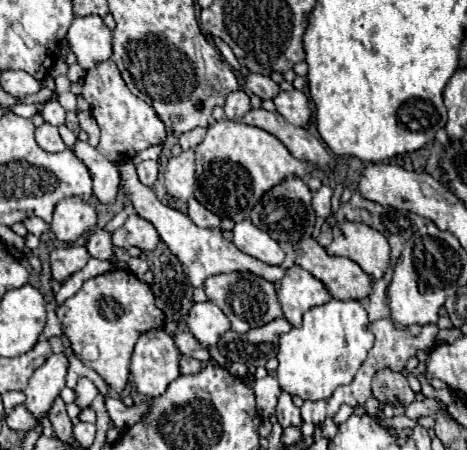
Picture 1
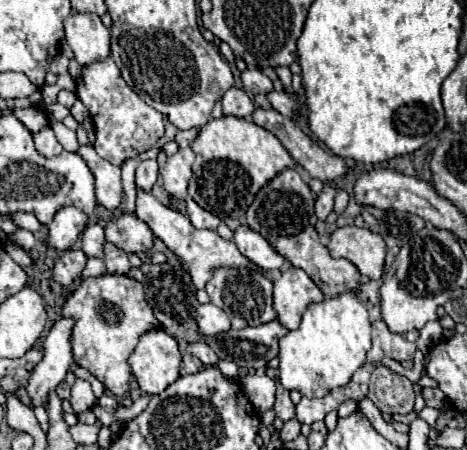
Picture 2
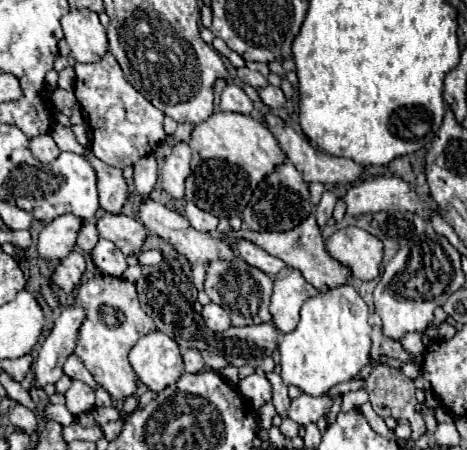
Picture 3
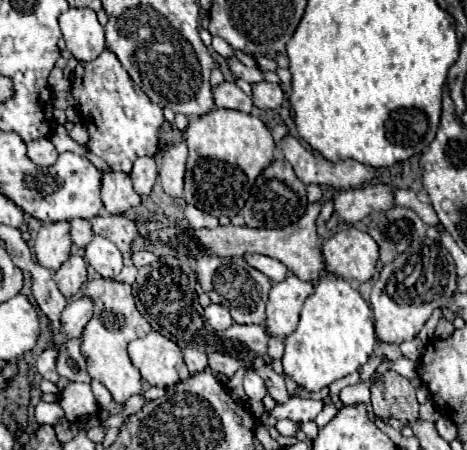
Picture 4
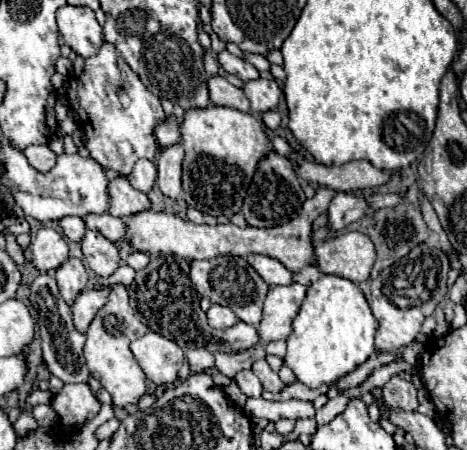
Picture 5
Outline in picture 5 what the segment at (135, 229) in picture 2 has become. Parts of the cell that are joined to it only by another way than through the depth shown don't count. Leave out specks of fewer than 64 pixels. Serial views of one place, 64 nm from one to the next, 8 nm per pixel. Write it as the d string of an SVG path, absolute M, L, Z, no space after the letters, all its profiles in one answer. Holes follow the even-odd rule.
M110 214L86 216L86 224L88 224L88 230L100 232L104 238L108 238L112 242L122 242L122 240L126 240L126 234L128 234L124 220L110 216Z

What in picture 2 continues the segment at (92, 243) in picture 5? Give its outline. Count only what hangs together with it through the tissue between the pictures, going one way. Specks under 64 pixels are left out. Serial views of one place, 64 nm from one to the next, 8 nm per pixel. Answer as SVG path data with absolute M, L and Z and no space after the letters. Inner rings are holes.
M106 244L104 248L104 262L110 274L128 274L128 270L132 268L128 262L128 254L120 248L116 248L114 244Z

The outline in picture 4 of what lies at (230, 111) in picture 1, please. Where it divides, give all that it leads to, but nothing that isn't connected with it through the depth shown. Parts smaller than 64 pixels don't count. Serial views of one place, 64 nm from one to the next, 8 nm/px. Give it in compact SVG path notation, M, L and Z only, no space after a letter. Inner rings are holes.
M222 82L214 90L214 102L218 108L230 108L240 112L250 112L254 106L252 98L248 98L234 82Z

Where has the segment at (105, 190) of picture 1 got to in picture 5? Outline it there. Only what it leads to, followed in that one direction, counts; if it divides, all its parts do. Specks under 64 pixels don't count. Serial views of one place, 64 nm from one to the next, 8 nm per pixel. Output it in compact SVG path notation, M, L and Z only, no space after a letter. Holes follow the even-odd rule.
M118 176L118 178L110 180L108 198L110 198L108 214L118 216L118 218L150 208L148 196L142 194L142 192L136 192L124 176Z

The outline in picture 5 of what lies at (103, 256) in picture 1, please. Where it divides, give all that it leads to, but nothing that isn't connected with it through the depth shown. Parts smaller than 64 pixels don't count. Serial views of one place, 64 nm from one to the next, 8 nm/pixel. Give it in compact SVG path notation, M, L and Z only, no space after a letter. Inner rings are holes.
M68 216L68 218L60 220L58 224L60 224L60 228L62 228L62 232L64 232L64 236L68 240L80 242L84 238L84 234L86 234L86 222L82 218L78 218L78 216Z

